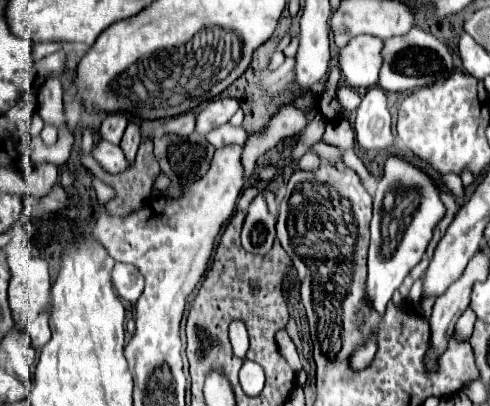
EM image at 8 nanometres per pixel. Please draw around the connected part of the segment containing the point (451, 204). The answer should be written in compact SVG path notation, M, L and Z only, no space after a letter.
M440 186L440 188L442 188L442 200L444 200L444 204L446 204L446 216L440 220L440 224L438 224L436 230L434 230L434 238L432 238L430 246L428 246L428 256L432 256L436 244L440 242L440 238L442 238L442 234L444 234L444 230L448 228L448 224L454 220L454 216L456 216L458 210L460 210L458 198L456 198L450 190L444 190L444 186Z

